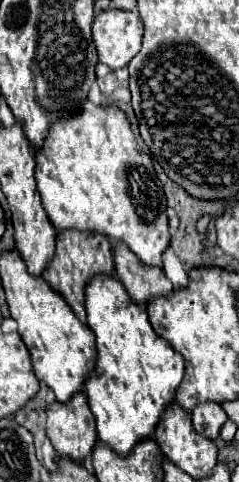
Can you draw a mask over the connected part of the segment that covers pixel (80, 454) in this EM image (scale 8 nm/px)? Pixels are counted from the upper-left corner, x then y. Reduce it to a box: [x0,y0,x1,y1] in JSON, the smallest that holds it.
[46,392,96,462]

